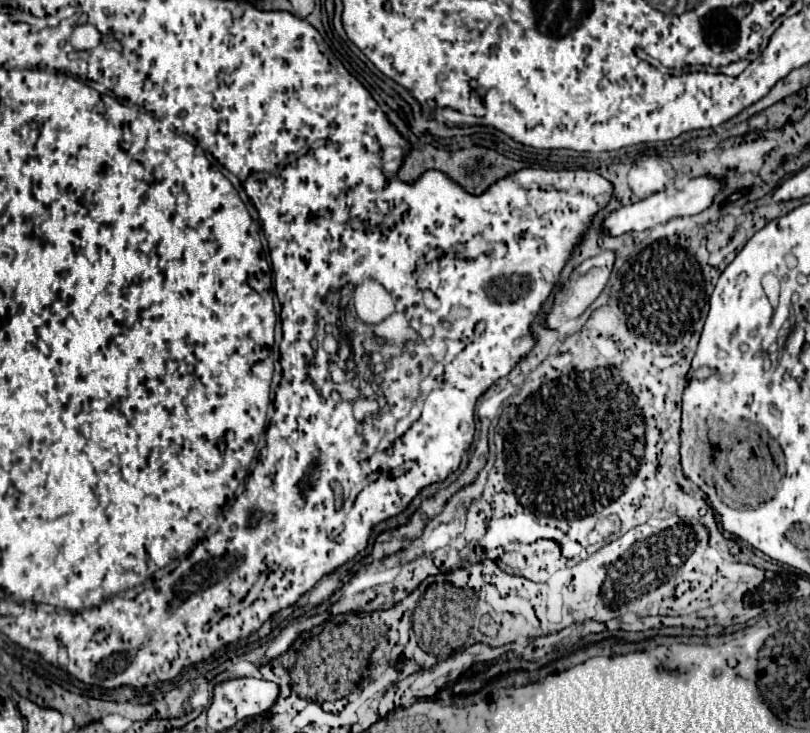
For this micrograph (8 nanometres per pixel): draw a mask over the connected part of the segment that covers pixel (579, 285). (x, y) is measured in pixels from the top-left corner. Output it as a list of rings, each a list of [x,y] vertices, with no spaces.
[[[603,251],[597,257],[585,259],[581,265],[577,265],[569,281],[555,295],[543,325],[547,329],[559,329],[565,321],[577,319],[603,291],[613,261],[615,255],[611,251]]]

